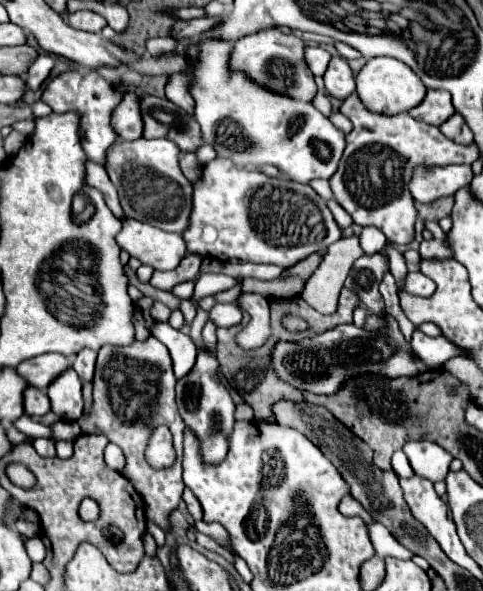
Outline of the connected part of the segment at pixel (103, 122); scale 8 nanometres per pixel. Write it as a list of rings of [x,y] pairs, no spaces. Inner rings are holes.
[[[64,71],[58,77],[54,77],[42,99],[54,109],[54,113],[64,111],[78,111],[82,115],[82,147],[90,161],[106,165],[108,149],[120,139],[112,127],[112,113],[120,105],[124,97],[124,91],[116,89],[116,83],[104,79],[98,71]]]

